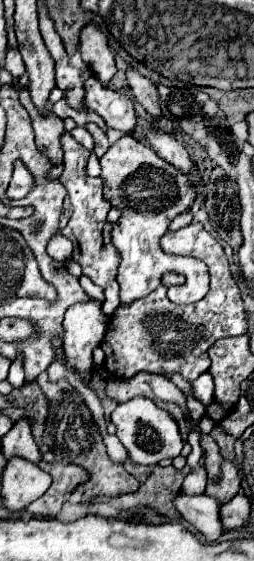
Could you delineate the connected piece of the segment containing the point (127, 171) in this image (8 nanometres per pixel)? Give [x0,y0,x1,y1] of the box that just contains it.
[98,136,210,306]

